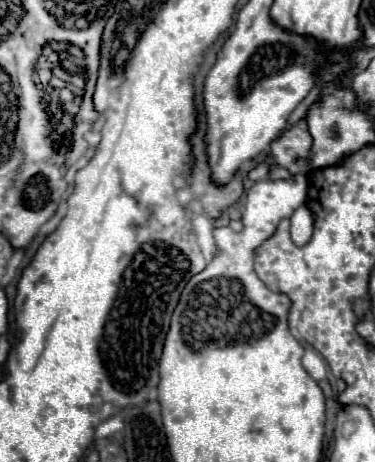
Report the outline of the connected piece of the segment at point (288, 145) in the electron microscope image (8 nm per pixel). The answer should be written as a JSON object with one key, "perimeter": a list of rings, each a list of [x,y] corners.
{"perimeter":[[[302,118],[292,128],[284,130],[276,140],[272,140],[266,160],[252,168],[248,172],[248,178],[252,182],[264,180],[268,178],[272,166],[282,166],[290,170],[290,174],[304,174],[310,170],[310,150],[312,136],[308,132],[306,118]]]}

